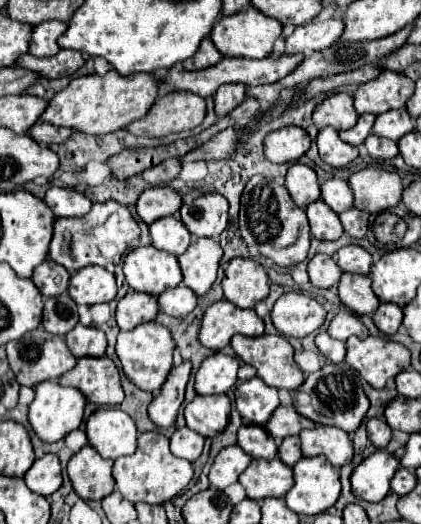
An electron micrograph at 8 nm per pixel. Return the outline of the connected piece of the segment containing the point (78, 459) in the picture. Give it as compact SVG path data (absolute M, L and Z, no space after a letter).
M89 444L81 448L67 464L67 474L77 496L83 500L103 500L109 496L115 484L111 466L113 462L101 458Z

